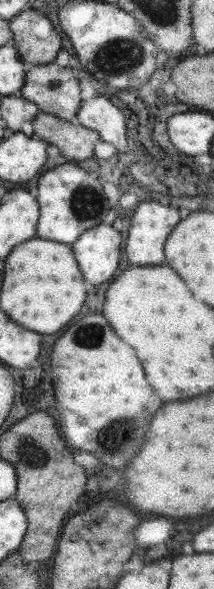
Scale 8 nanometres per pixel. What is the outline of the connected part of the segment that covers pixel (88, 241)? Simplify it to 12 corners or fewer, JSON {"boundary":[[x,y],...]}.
{"boundary":[[100,223],[71,244],[86,281],[114,275],[120,257],[118,228]]}

